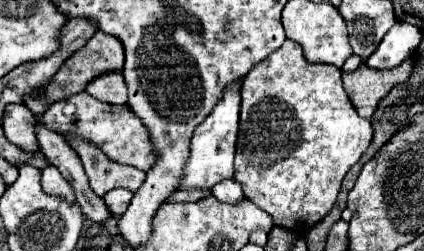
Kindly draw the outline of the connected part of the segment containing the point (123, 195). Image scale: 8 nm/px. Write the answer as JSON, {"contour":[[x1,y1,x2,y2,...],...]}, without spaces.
{"contour":[[111,190,104,196,107,204,110,202,110,211,113,215,122,215,129,208,131,198,133,198,133,192,129,190]]}

